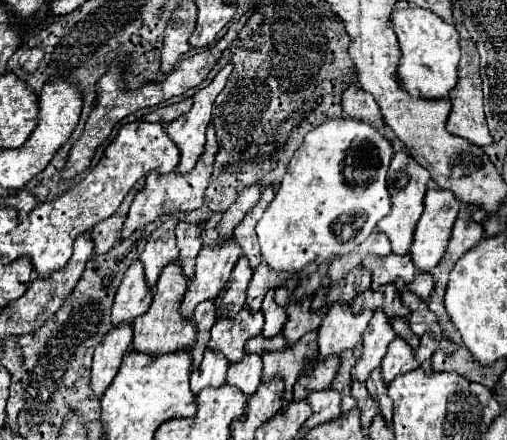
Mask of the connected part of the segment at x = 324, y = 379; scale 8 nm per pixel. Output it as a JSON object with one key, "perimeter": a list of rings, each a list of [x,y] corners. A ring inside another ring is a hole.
{"perimeter":[[[327,356],[327,360],[315,358],[315,368],[303,376],[303,380],[297,380],[293,400],[305,400],[311,390],[325,390],[331,386],[335,374],[339,370],[339,356]]]}

